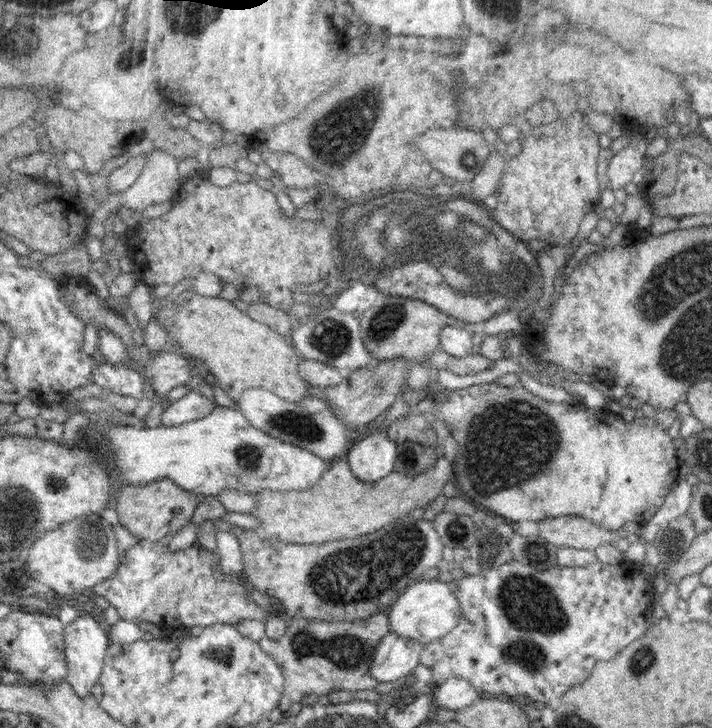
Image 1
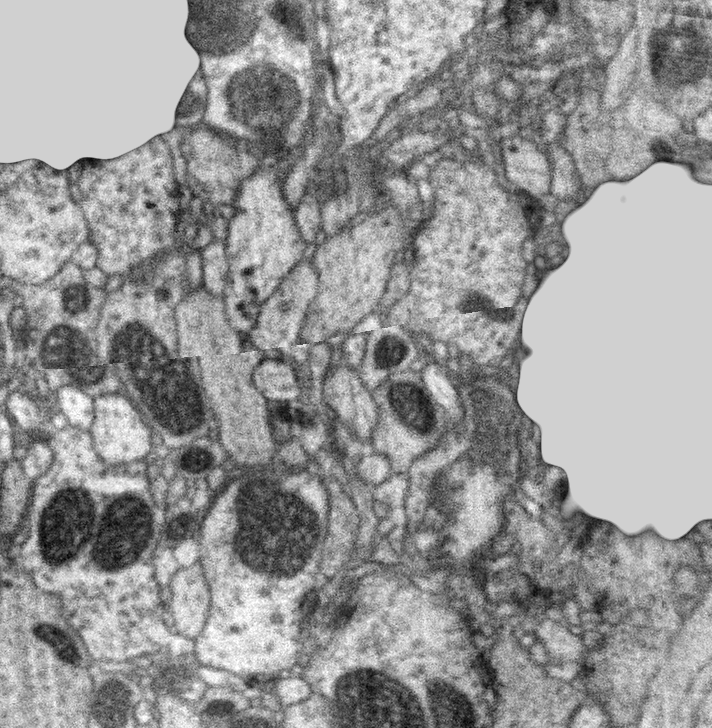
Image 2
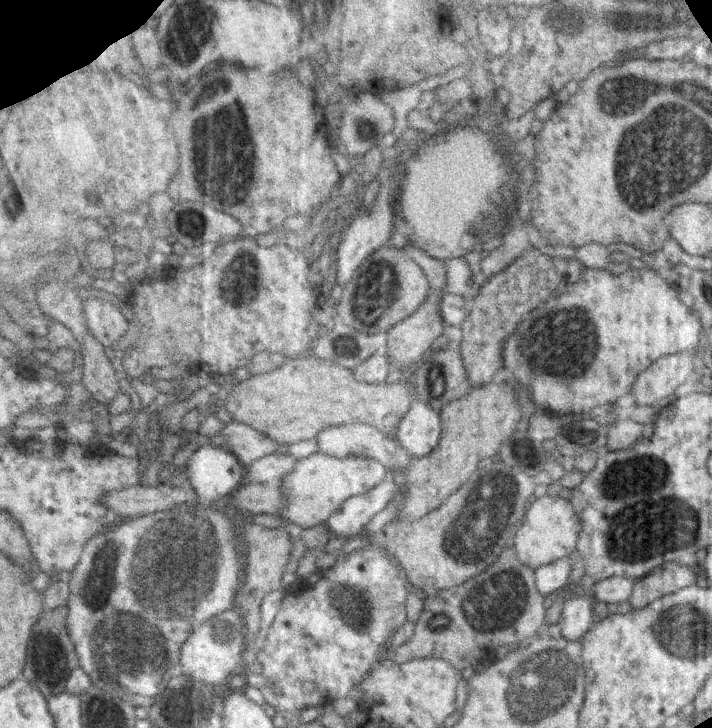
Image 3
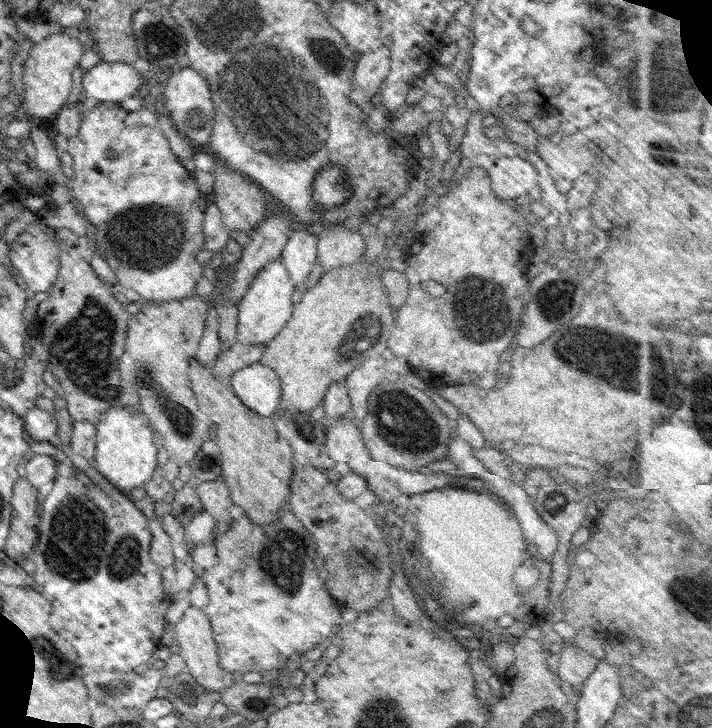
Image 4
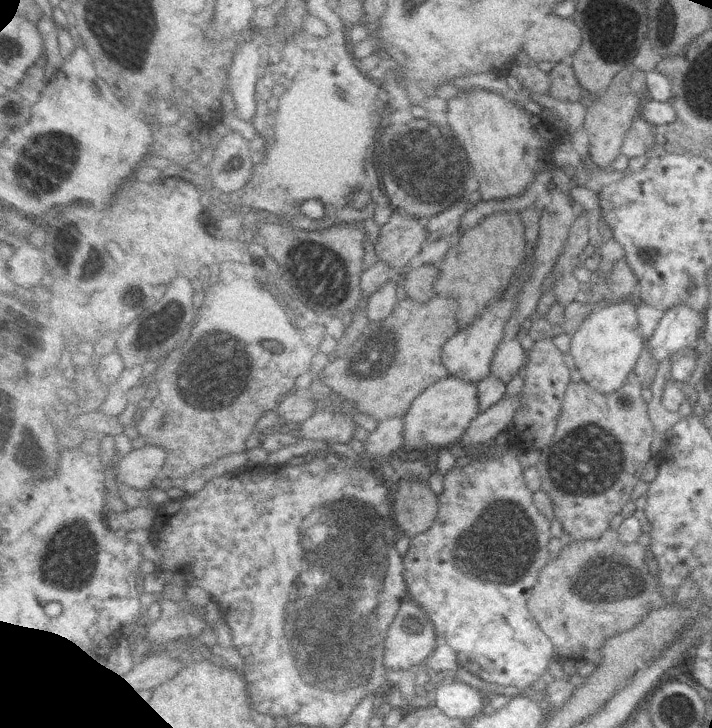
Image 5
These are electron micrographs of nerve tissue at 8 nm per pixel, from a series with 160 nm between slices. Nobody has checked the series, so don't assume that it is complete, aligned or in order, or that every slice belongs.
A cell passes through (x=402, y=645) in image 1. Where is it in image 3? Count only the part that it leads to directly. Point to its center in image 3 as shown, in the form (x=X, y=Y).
(x=550, y=577)

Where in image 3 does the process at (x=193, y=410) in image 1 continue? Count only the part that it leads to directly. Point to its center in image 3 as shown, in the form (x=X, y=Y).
(x=274, y=466)

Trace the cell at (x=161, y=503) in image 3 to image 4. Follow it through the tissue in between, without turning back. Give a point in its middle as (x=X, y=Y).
(x=372, y=69)

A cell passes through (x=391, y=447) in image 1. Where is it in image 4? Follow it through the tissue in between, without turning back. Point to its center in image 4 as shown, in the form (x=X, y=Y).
(x=261, y=390)

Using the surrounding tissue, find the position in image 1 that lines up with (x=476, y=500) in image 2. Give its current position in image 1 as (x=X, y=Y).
(x=489, y=248)

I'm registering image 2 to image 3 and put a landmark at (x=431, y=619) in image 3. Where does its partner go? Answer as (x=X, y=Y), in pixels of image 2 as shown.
(x=90, y=295)

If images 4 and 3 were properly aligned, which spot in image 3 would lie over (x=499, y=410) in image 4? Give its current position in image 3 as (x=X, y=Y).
(x=318, y=210)

